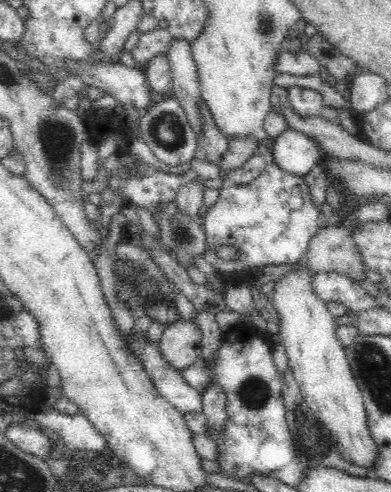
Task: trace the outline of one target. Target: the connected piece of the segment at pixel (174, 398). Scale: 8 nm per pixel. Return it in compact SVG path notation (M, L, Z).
M136 330L122 331L128 349L142 363L158 395L166 399L182 414L202 411L203 404L200 391L186 384L182 375L163 357L159 344Z

